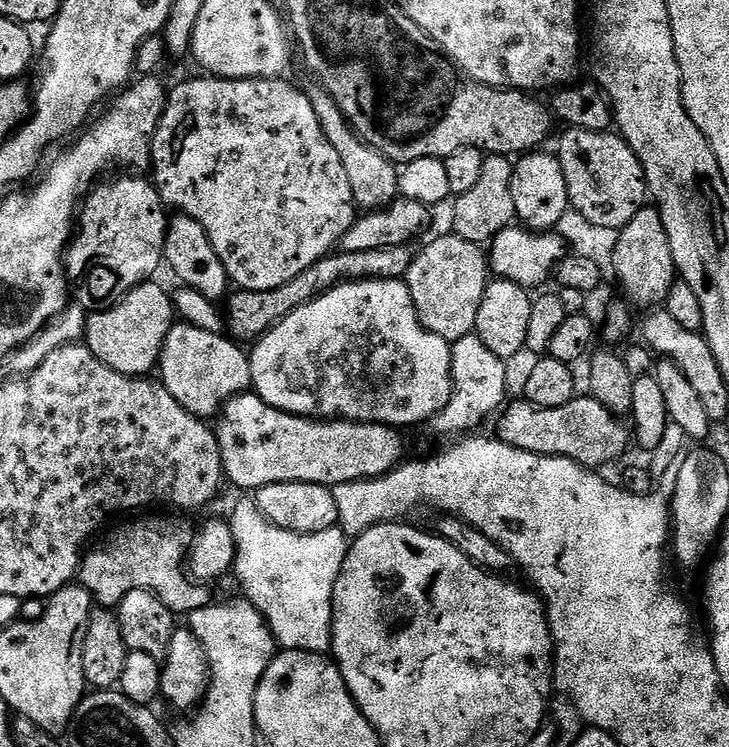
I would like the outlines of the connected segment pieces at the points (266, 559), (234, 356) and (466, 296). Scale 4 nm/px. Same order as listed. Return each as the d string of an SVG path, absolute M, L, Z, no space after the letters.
M240 499L232 514L228 516L231 532L236 544L236 558L233 564L233 577L240 581L245 599L264 616L271 626L271 632L277 645L285 651L329 653L332 647L332 616L334 584L341 573L342 564L348 553L350 538L340 527L318 531L314 535L298 534L294 531L282 530L258 508L255 499Z
M183 322L173 323L160 355L158 379L187 412L199 420L211 421L211 416L219 417L233 396L252 388L252 362L249 353L239 347L243 348L235 339L219 332L198 330L198 326Z
M447 234L432 240L421 252L412 257L412 265L406 277L410 290L410 298L414 298L414 310L426 330L430 334L438 334L438 338L455 342L473 335L478 322L478 306L482 306L482 294L486 294L486 286L490 283L490 260L485 249L474 242L466 242L460 236Z

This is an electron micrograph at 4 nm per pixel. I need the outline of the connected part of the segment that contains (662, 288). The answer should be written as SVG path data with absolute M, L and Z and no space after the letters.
M646 206L634 214L634 218L625 228L619 229L616 245L612 248L612 268L616 271L616 280L624 287L624 296L632 304L643 310L656 310L667 301L670 290L678 283L678 273L674 254L670 250L670 238L666 238L666 226L655 206Z

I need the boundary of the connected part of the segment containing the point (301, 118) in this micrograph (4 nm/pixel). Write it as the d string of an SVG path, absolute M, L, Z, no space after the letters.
M201 75L201 80L184 80L176 89L167 93L164 101L164 113L160 115L160 125L152 139L151 175L160 197L169 209L194 218L206 230L218 258L222 258L222 266L226 266L229 281L237 289L246 292L265 292L278 286L286 286L298 274L314 266L322 257L329 255L339 245L340 239L350 230L357 218L358 207L354 194L351 193L350 181L346 169L334 147L330 146L322 126L319 125L314 106L311 105L307 91L303 87L295 88L287 84L287 79L275 80L224 80L221 76Z

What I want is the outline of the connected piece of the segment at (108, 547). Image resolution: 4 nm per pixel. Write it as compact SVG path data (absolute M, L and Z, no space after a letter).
M152 516L149 520L136 520L140 518L132 518L129 524L124 524L121 528L116 528L112 533L109 534L108 537L105 538L104 541L101 542L100 545L97 546L96 549L89 551L87 555L83 557L80 570L78 573L78 580L83 587L87 588L90 595L92 595L93 601L97 605L100 606L118 606L122 602L122 598L126 594L130 594L130 590L146 590L147 592L155 592L164 605L167 606L173 612L173 614L181 614L180 612L185 612L185 614L191 614L193 612L197 612L198 610L202 610L203 608L207 608L209 604L213 603L214 596L211 596L210 593L207 592L205 585L203 583L197 582L192 579L191 575L186 571L186 561L188 559L188 553L192 550L192 542L194 539L194 524L192 528L191 519L188 518L180 518L184 520L175 520L172 516Z

